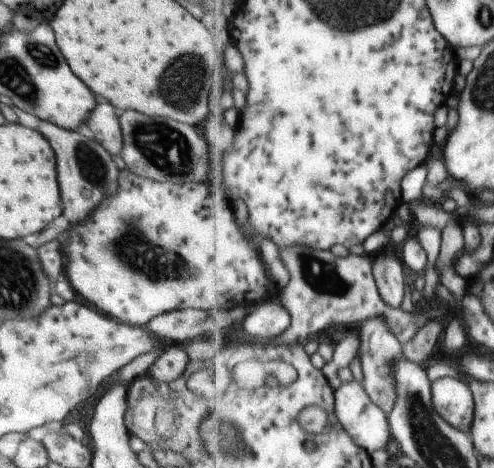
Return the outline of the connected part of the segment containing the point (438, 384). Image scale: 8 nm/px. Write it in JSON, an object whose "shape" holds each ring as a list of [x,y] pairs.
{"shape":[[[441,377],[433,381],[435,410],[456,429],[469,433],[476,409],[471,387],[457,378]]]}

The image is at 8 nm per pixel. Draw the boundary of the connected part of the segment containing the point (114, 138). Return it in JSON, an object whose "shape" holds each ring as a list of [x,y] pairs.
{"shape":[[[97,103],[85,126],[91,130],[94,140],[108,152],[109,156],[120,156],[122,134],[113,109],[110,104]]]}

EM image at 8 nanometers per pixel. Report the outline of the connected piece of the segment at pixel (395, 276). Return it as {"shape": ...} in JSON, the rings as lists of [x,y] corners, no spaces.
{"shape":[[[389,242],[389,246],[385,246],[385,250],[375,258],[373,272],[377,274],[377,284],[381,286],[379,290],[383,300],[389,302],[393,308],[399,308],[405,296],[405,288],[401,288],[405,284],[405,272],[391,244],[393,242]]]}

